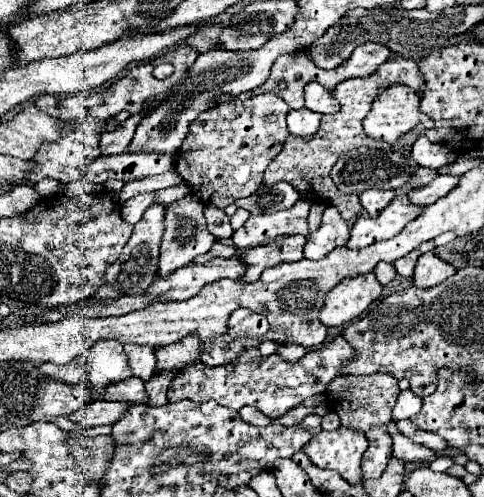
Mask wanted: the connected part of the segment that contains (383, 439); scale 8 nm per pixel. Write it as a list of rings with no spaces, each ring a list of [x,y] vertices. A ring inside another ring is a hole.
[[[346,375],[332,379],[326,387],[328,405],[332,411],[338,413],[340,423],[350,429],[364,431],[368,443],[368,449],[362,459],[362,471],[364,479],[376,479],[386,469],[390,457],[392,457],[392,437],[388,433],[388,423],[392,421],[392,407],[396,403],[400,389],[398,379],[390,375],[370,375],[370,377],[358,377],[358,375]]]

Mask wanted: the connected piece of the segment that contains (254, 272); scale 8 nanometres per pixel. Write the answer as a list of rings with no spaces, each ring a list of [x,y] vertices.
[[[292,235],[292,237],[282,237],[276,239],[268,245],[258,245],[250,247],[240,255],[240,261],[246,265],[246,271],[242,273],[240,281],[254,281],[258,275],[262,275],[264,269],[274,267],[278,263],[292,263],[300,261],[304,257],[302,249],[306,245],[306,237],[302,235]]]

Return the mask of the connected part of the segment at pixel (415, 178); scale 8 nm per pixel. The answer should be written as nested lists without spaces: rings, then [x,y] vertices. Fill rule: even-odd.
[[[416,167],[414,175],[412,175],[412,183],[416,187],[424,187],[426,183],[430,183],[430,179],[434,179],[438,173],[436,169],[426,169],[426,167]]]

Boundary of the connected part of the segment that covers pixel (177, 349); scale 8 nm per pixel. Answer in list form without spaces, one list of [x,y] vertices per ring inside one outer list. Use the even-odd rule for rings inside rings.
[[[190,335],[182,343],[176,343],[174,347],[162,347],[156,349],[156,359],[158,359],[158,369],[172,369],[178,373],[178,367],[184,367],[186,363],[198,361],[200,355],[200,343],[196,335]]]

